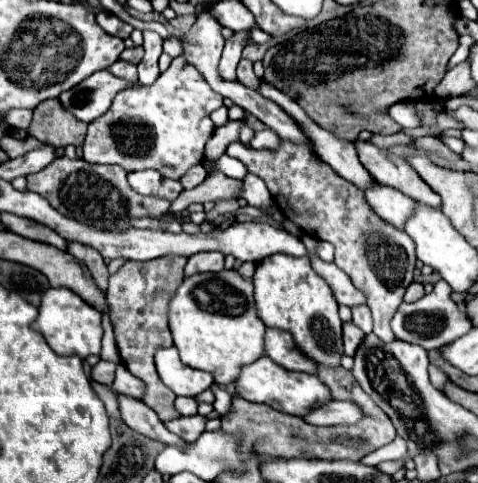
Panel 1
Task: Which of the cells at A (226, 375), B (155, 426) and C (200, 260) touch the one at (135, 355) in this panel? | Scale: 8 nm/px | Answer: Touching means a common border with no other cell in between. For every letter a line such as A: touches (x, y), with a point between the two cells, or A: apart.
A: touches (167, 312)
B: touches (153, 410)
C: touches (184, 267)

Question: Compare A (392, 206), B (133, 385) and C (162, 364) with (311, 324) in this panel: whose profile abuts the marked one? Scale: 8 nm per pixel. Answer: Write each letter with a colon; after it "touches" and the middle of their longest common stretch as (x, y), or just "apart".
A: apart
B: apart
C: apart

